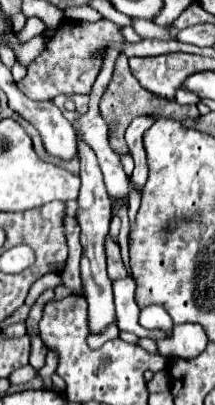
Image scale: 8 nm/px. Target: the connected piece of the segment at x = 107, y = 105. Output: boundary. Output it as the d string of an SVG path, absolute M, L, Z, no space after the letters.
M120 57L120 61L116 61L116 71L114 71L114 77L100 101L100 113L102 117L106 119L108 127L110 127L110 145L112 149L118 155L126 155L129 153L129 148L125 141L125 132L130 125L130 121L134 117L138 117L140 113L156 113L158 117L168 117L168 119L176 119L176 121L182 121L184 117L198 117L198 109L196 105L180 105L176 101L166 101L154 93L148 93L138 81L136 77L132 75L130 67L128 67L128 59Z

